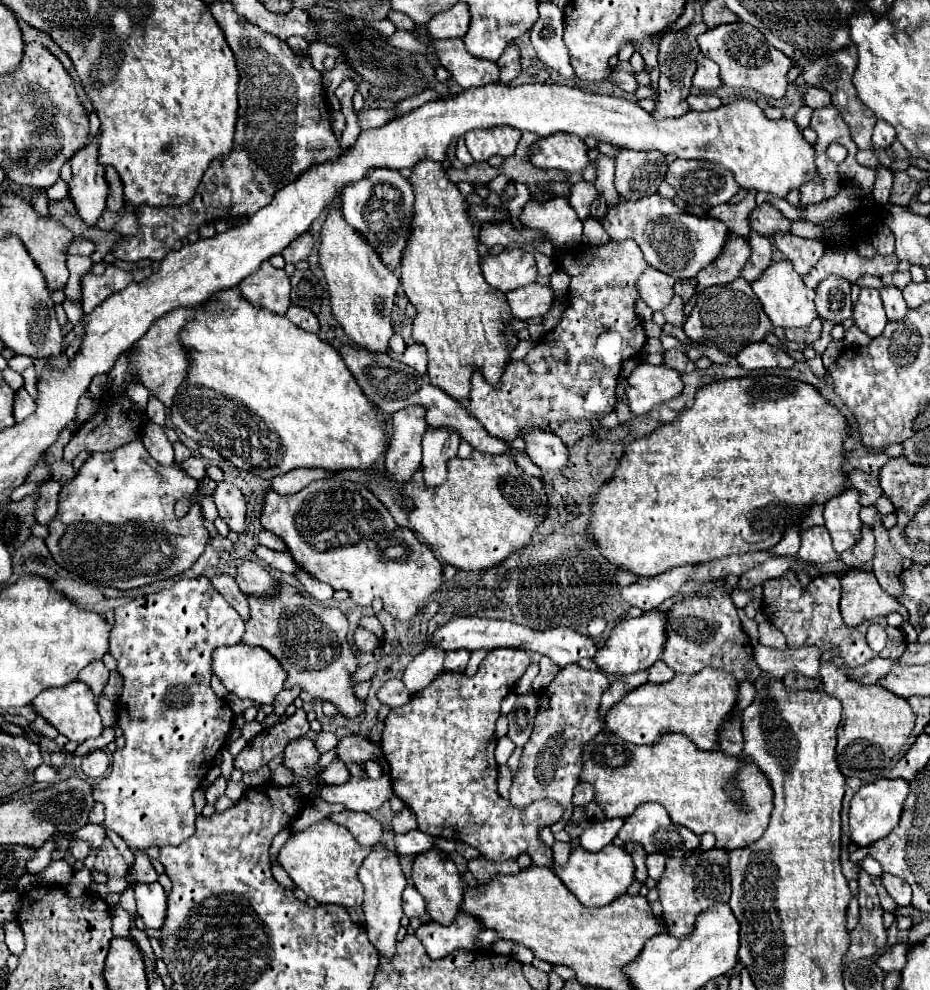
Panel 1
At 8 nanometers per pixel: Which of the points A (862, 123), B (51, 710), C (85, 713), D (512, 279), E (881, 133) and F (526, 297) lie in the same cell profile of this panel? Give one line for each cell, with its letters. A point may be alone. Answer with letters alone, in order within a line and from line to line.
A
B C
D
E
F

